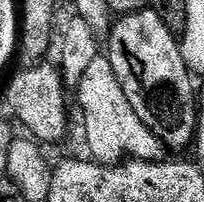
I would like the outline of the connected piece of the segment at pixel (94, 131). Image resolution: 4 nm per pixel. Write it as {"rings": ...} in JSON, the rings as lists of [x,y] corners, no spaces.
{"rings":[[[98,54],[86,67],[77,87],[79,108],[83,111],[83,132],[87,135],[87,148],[90,159],[100,164],[114,166],[124,160],[144,160],[157,162],[164,159],[165,149],[157,134],[137,118],[133,106],[129,106],[129,98],[125,98],[125,90],[121,90],[121,82],[117,82],[117,74],[113,74],[113,66],[106,55]]]}

